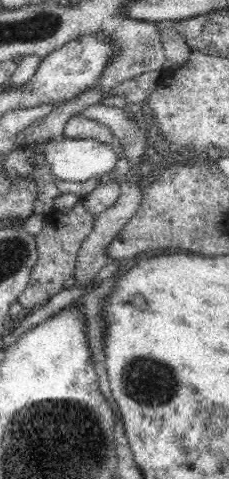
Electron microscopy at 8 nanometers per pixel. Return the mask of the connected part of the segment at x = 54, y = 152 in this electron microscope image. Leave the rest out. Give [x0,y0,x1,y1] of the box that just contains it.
[44,137,119,183]

